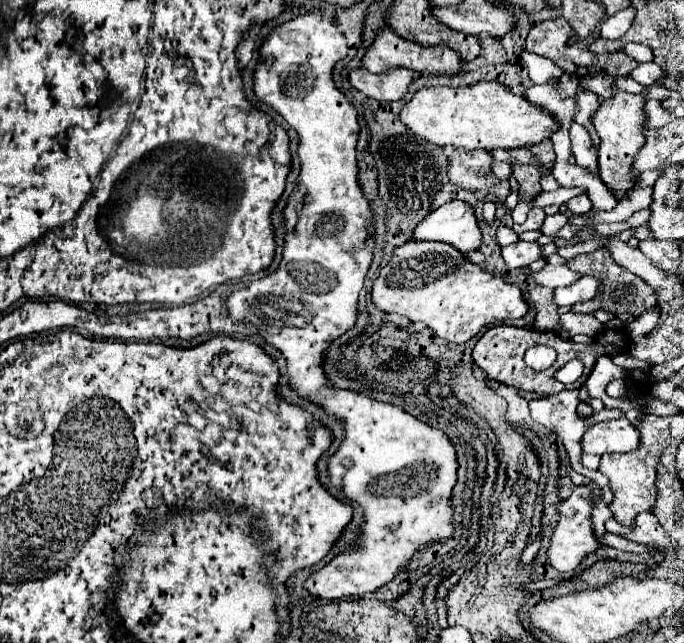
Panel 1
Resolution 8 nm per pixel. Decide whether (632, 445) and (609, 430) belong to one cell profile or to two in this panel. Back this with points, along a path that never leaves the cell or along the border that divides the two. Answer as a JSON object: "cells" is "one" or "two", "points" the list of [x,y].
{"cells":"one","points":[[619,440]]}

